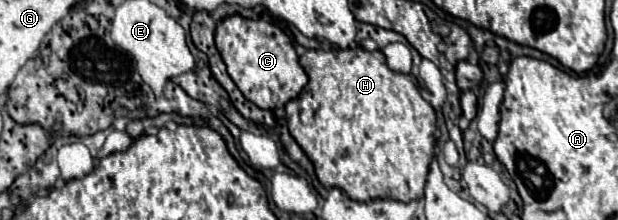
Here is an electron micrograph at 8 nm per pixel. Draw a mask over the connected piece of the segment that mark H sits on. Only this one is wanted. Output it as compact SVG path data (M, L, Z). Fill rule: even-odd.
M307 49L301 67L309 75L305 89L285 105L291 135L315 165L315 173L325 189L339 187L353 201L393 197L395 201L415 201L423 197L429 165L435 151L435 109L421 97L411 75L391 71L381 51Z

